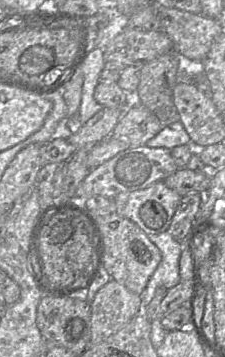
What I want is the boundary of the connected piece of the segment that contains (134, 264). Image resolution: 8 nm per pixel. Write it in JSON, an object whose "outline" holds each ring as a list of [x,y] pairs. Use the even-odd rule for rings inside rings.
{"outline":[[[116,212],[109,215],[93,215],[93,217],[101,238],[102,265],[112,280],[122,284],[131,292],[141,295],[161,261],[159,249],[139,226]]]}

